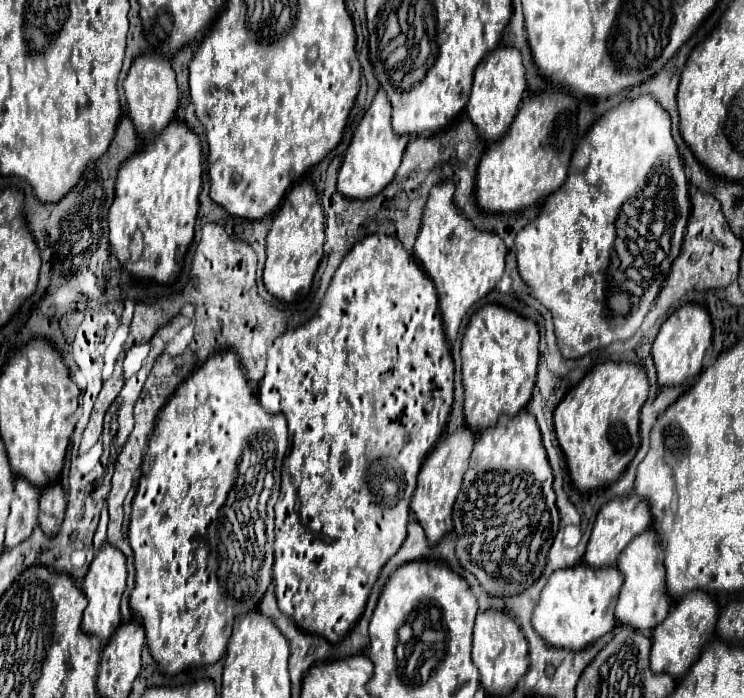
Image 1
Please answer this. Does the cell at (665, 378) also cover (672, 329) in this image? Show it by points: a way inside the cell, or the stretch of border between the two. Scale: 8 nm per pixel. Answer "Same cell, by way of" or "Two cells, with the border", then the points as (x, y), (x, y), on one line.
Same cell, by way of (658, 354)

